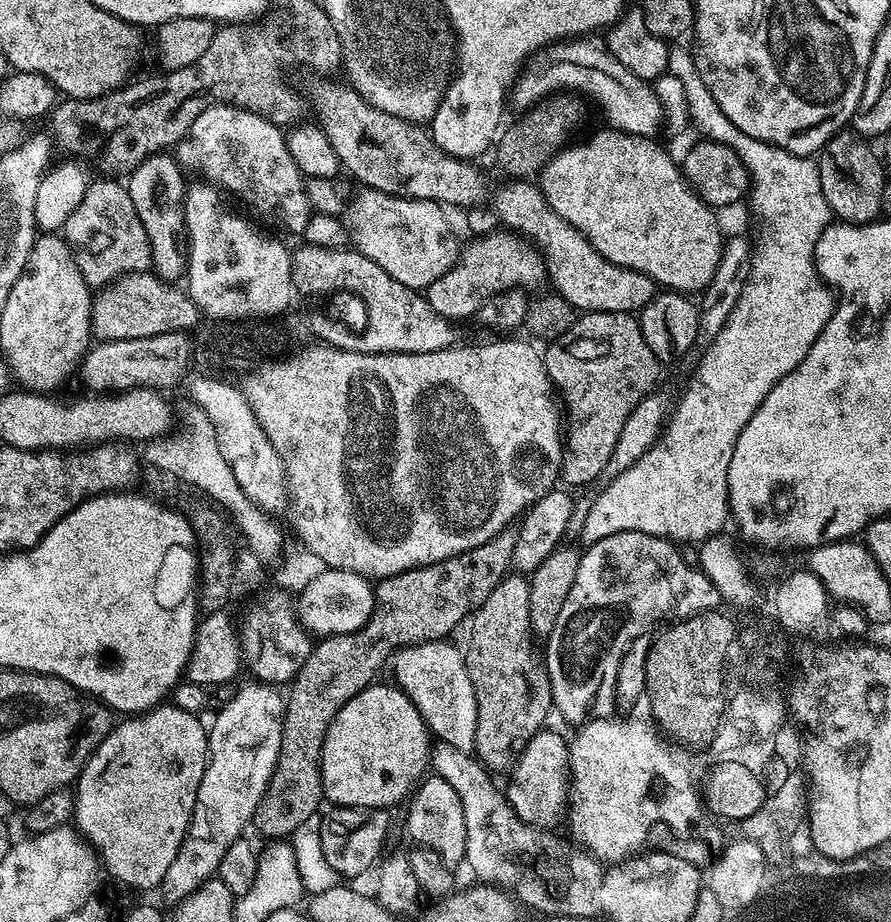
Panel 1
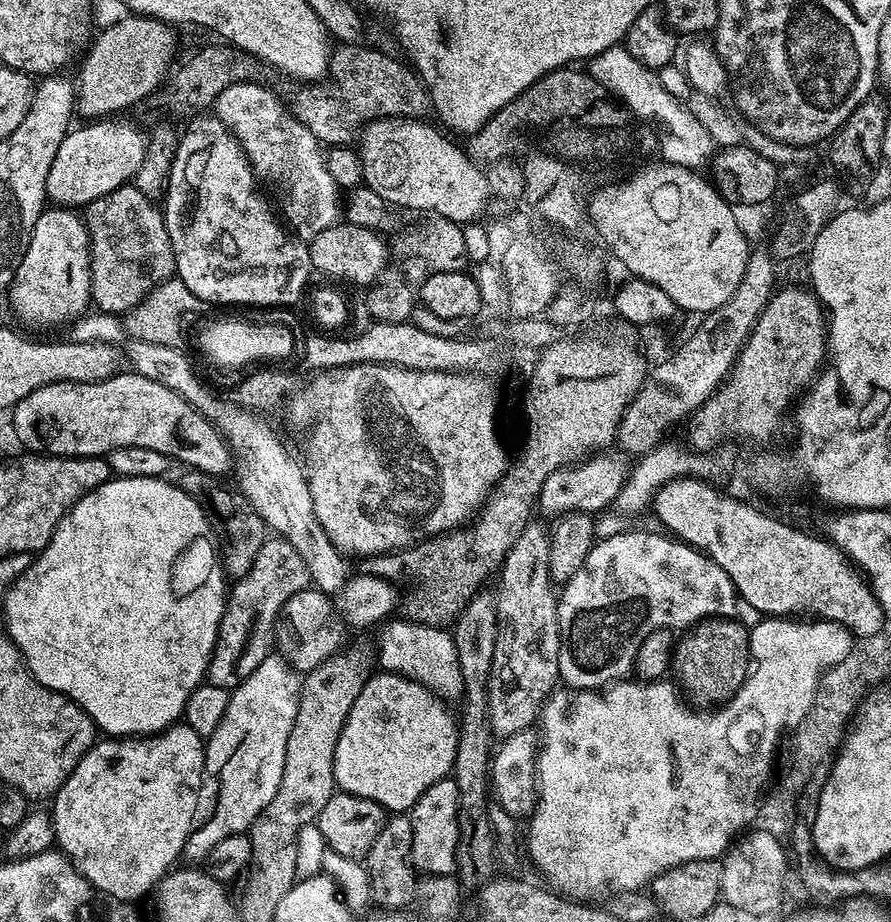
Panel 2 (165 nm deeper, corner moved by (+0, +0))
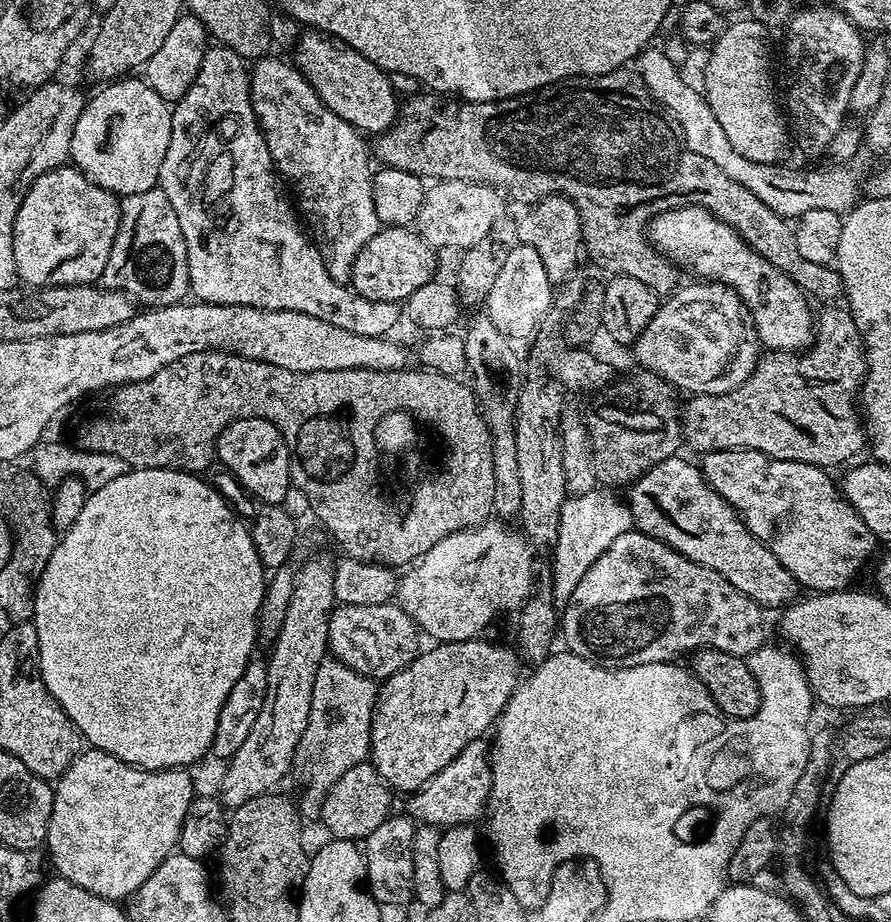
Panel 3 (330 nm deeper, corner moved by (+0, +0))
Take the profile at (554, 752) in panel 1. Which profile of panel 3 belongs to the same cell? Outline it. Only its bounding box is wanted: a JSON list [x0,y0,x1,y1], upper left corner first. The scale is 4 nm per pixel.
[407,738,492,826]

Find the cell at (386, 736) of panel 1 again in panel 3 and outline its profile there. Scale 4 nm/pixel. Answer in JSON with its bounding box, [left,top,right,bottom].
[370,638,522,794]

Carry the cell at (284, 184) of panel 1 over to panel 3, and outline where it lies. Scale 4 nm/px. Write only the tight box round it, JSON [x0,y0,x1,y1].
[251,55,382,284]

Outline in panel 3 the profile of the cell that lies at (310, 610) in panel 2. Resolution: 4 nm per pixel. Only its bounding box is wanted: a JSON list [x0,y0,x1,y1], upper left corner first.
[328,602,422,682]

